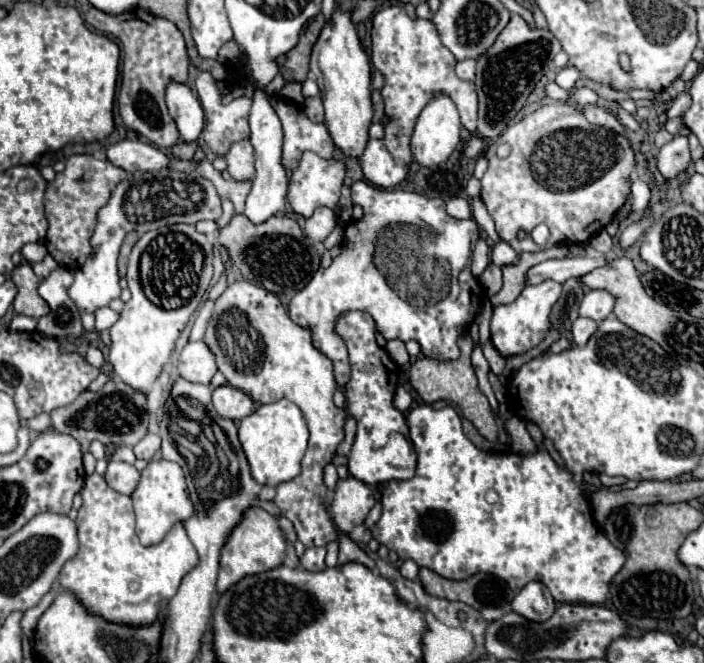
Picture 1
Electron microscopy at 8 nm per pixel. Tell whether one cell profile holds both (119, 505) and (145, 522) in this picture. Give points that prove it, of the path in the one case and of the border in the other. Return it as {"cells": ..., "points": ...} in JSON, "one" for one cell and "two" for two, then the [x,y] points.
{"cells":"two","points":[[130,495],[135,512],[135,531],[144,546],[159,544],[178,522],[183,523]]}

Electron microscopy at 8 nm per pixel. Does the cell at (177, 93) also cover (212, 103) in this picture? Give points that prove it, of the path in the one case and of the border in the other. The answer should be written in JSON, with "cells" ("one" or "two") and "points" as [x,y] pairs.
{"cells":"two","points":[[197,96],[199,98],[200,104],[202,105],[205,114],[205,126],[204,131],[201,135],[201,140]]}

